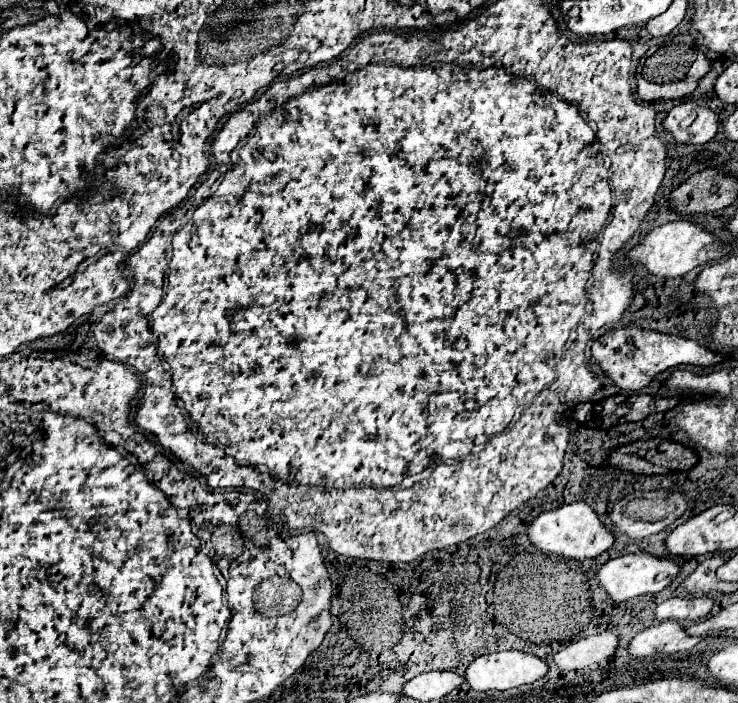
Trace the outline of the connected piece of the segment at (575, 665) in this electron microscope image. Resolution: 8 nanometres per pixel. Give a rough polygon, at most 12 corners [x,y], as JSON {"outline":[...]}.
{"outline":[[601,632],[553,656],[561,670],[587,668],[609,658],[619,638]]}

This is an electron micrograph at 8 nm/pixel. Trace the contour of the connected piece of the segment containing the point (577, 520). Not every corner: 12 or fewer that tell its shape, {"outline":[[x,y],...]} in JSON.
{"outline":[[573,502],[527,524],[535,548],[575,560],[615,542],[593,508]]}

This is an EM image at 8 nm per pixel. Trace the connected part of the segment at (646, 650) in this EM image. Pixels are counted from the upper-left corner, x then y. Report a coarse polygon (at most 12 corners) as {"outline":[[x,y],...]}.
{"outline":[[667,620],[637,632],[627,652],[651,656],[691,650],[701,638]]}

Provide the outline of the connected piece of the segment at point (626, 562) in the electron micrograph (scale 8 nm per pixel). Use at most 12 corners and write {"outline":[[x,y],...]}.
{"outline":[[627,554],[597,570],[613,602],[661,592],[679,566]]}

